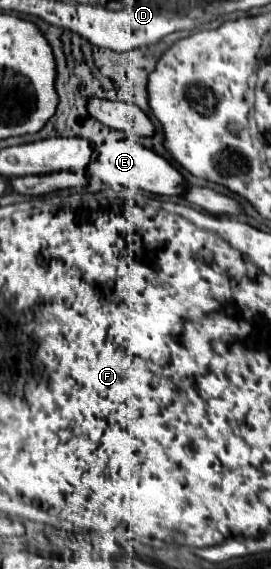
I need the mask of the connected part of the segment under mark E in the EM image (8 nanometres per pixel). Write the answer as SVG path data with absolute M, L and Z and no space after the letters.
M129 139L109 141L105 145L97 145L95 151L97 151L95 161L89 165L89 175L93 179L101 179L109 185L117 183L127 189L143 189L153 195L165 195L165 197L175 197L175 195L181 197L185 193L187 187L185 177L167 159L153 153L151 149L145 149L135 141Z

